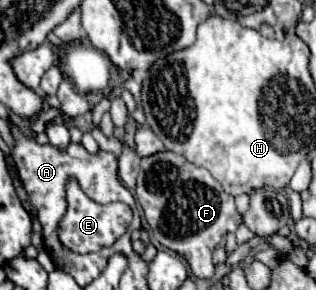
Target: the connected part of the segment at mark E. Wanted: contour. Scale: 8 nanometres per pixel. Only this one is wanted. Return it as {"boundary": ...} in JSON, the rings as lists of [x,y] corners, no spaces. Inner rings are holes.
{"boundary":[[[76,181],[68,183],[66,195],[68,195],[68,209],[58,223],[58,237],[60,237],[60,243],[64,243],[64,247],[68,247],[70,251],[92,253],[102,247],[110,247],[120,235],[124,235],[124,231],[132,221],[132,209],[126,203],[98,205],[96,201],[84,195],[84,191],[78,187]]]}

